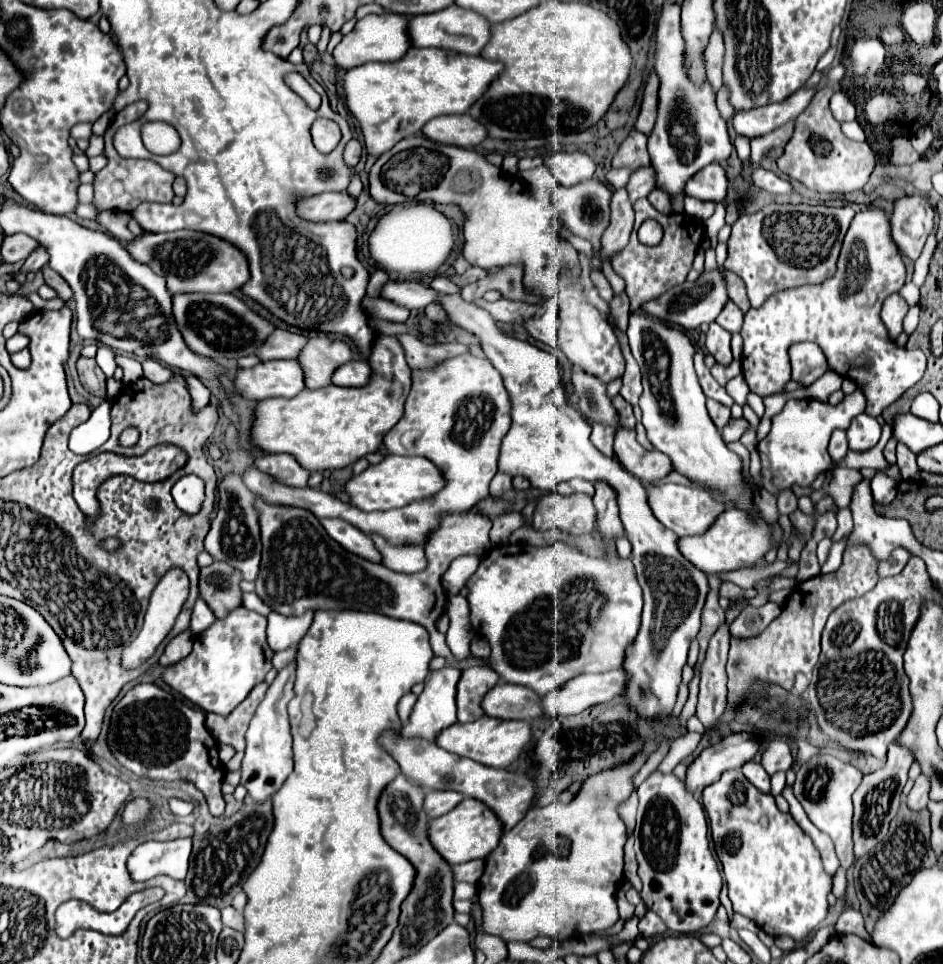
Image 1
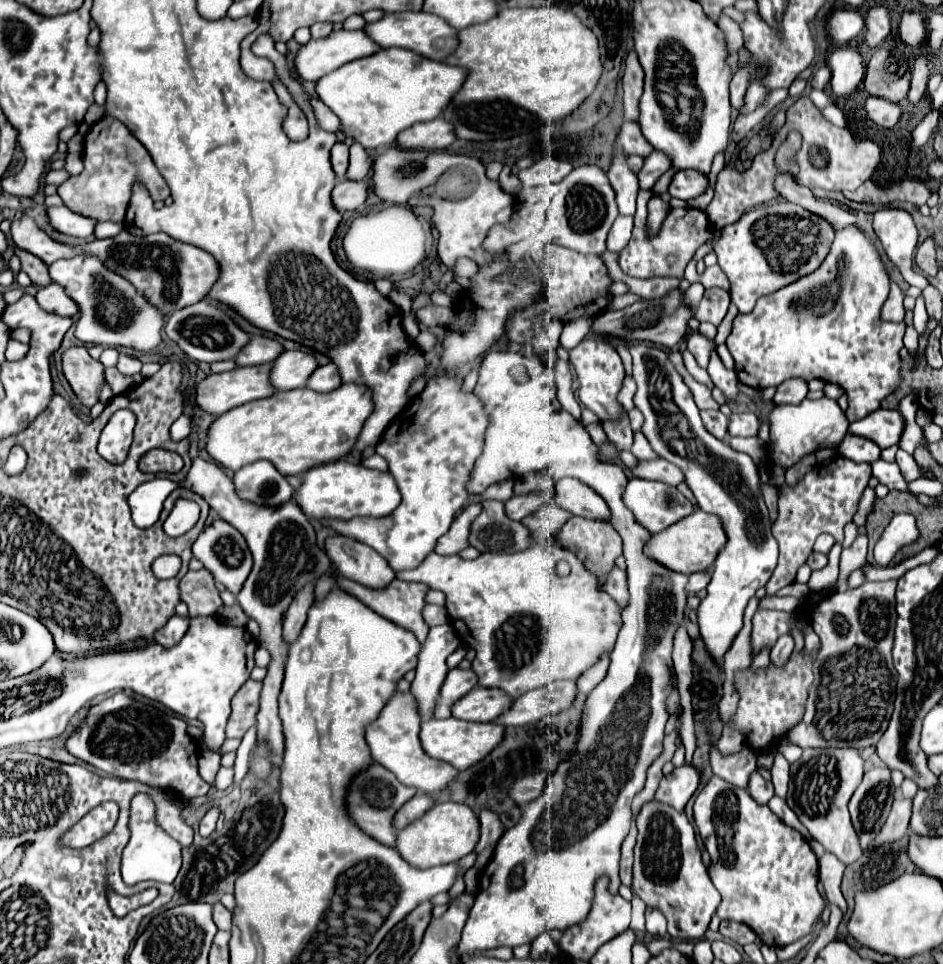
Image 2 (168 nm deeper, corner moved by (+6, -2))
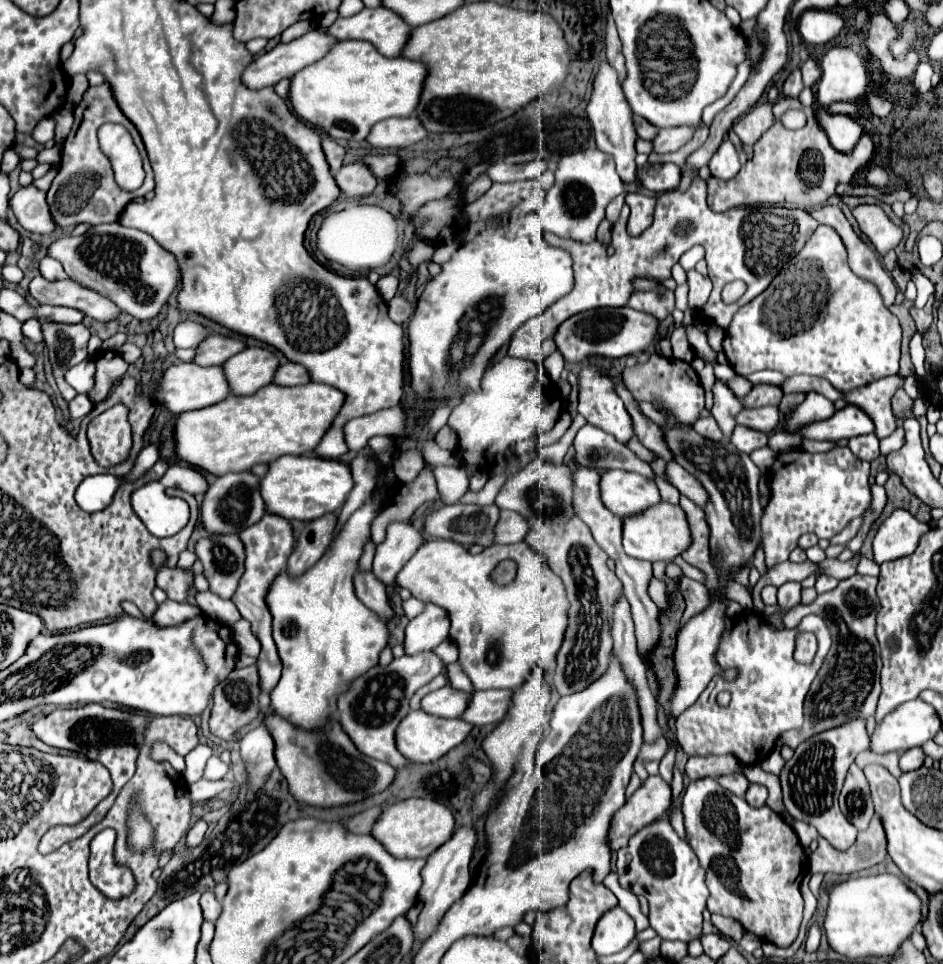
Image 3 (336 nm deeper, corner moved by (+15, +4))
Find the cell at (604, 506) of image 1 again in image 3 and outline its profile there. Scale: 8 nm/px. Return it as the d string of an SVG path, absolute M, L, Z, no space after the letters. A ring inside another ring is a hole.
M576 516L562 524L534 526L526 536L526 542L534 550L542 552L552 572L564 580L570 600L570 622L568 636L558 652L554 686L558 694L580 692L600 678L608 668L608 652L612 650L612 604L616 602L616 592L622 592L622 584L606 566L608 554L596 544L590 528Z

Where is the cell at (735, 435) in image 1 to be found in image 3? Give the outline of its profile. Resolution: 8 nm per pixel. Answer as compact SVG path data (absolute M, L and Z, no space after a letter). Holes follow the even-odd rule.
M742 408L736 414L736 424L760 430L760 432L772 432L780 424L780 412L778 408Z

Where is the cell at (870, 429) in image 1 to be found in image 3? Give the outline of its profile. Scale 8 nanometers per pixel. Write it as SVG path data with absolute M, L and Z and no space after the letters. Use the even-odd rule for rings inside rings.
M872 434L872 436L856 436L852 440L848 440L848 448L860 458L860 460L876 460L880 456L880 450L878 450L878 438Z

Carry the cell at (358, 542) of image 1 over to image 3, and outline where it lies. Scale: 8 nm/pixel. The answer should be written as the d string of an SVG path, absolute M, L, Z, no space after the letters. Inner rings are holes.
M362 568L356 570L356 574L354 574L356 596L364 602L364 606L374 610L380 618L390 620L394 612L390 608L390 602L388 602L388 596L386 596L384 588L386 586L380 580L376 580L372 570L368 570L368 572L362 572Z

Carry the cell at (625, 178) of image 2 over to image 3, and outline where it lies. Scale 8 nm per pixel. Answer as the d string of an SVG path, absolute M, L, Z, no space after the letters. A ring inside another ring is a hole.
M602 62L600 72L594 80L594 90L592 90L592 98L588 102L588 118L592 120L594 126L594 134L596 134L596 146L598 150L610 154L616 162L616 172L622 178L622 182L630 184L634 182L634 172L636 172L636 150L634 150L634 142L636 142L636 130L632 124L632 110L628 108L628 102L624 100L622 88L618 84L618 76L616 72L610 68L610 64Z

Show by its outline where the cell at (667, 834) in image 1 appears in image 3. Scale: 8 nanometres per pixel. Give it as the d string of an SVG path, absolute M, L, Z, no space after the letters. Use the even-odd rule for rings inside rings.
M654 820L640 828L628 842L618 850L616 872L620 886L632 894L642 894L650 902L650 926L664 940L690 942L702 934L702 912L710 896L704 884L704 868L698 864L694 850L684 842L670 820Z

